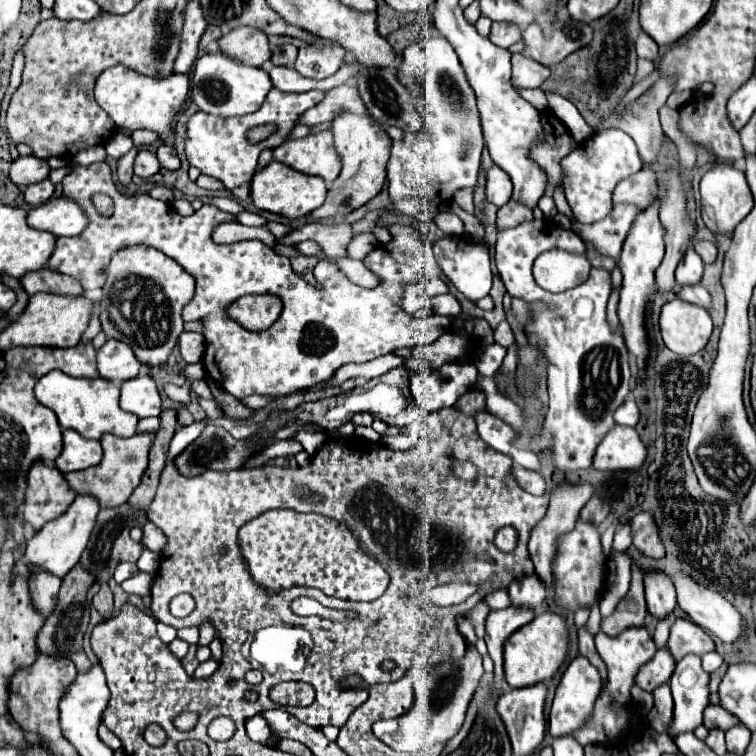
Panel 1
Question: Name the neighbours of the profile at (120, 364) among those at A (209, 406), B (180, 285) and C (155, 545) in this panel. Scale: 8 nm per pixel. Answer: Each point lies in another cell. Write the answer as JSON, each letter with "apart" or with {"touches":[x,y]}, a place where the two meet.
{"A":"apart","B":{"touches":[129,347]},"C":"apart"}

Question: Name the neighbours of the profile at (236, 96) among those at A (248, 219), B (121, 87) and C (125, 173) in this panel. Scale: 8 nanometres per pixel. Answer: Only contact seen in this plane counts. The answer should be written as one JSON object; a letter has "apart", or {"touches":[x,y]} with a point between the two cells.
{"A":"apart","B":{"touches":[190,87]},"C":"apart"}

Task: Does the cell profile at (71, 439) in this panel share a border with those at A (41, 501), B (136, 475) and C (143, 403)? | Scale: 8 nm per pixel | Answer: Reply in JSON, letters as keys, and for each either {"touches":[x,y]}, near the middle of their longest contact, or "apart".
{"A":{"touches":[58,469]},"B":{"touches":[92,465]},"C":"apart"}

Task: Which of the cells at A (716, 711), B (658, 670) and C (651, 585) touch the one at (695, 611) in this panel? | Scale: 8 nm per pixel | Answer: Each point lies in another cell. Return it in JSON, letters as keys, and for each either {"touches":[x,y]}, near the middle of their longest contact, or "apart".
{"A":"apart","B":"apart","C":{"touches":[676,594]}}

